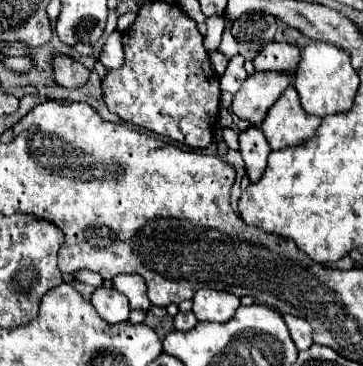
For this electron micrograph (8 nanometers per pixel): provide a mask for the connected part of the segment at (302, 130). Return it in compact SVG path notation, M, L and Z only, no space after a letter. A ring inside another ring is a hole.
M289 85L277 103L269 109L261 129L271 151L281 151L287 147L301 147L301 143L313 139L319 125L321 119L305 115L295 87Z

